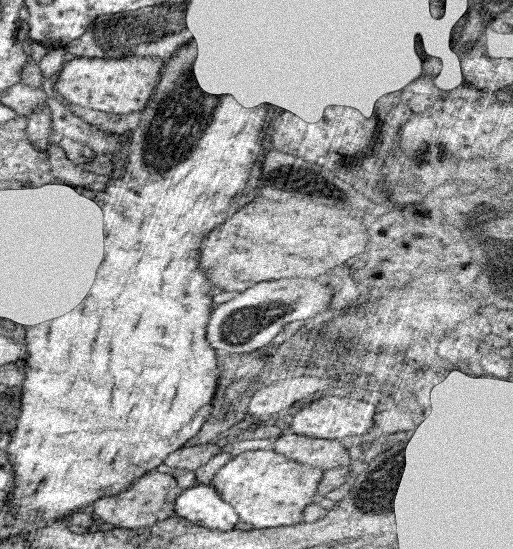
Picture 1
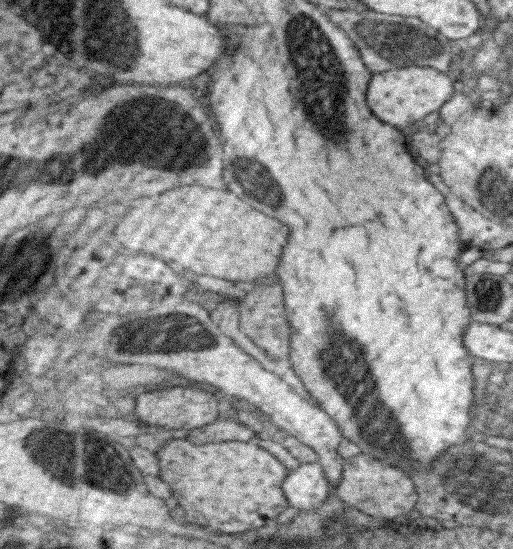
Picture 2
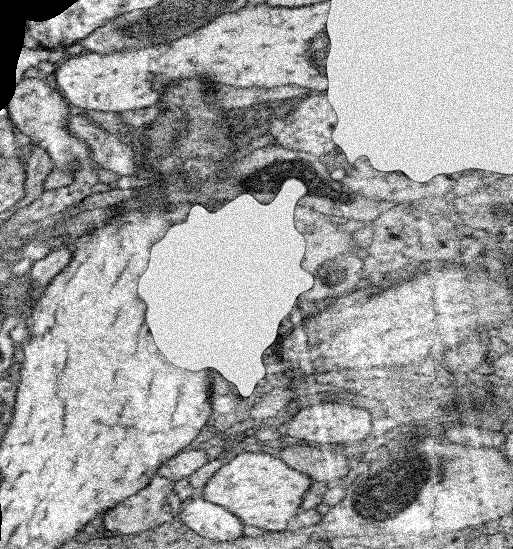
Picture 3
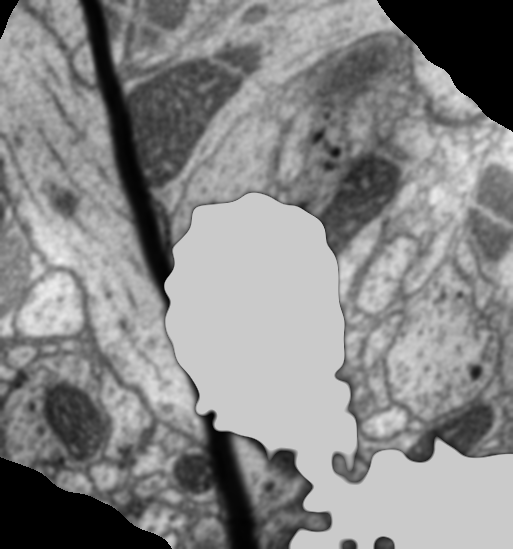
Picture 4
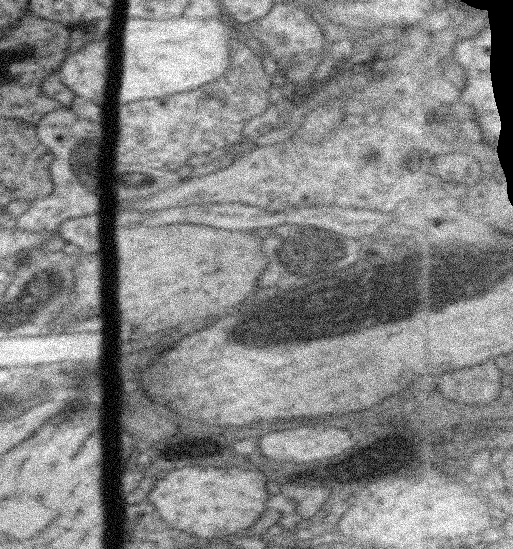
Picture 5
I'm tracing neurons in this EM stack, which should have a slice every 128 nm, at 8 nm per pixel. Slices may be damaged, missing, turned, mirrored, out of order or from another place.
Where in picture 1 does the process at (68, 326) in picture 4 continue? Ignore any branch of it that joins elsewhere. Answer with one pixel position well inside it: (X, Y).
(112, 86)

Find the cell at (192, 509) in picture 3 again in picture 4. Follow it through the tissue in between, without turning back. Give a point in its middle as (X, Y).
(382, 425)

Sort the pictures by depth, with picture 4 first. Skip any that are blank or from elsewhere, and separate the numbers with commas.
4, 2, 1, 3, 5

